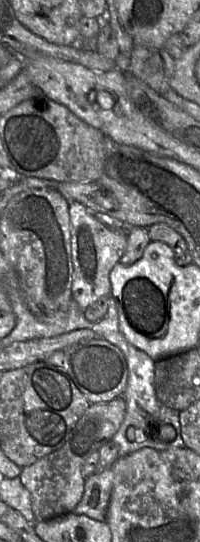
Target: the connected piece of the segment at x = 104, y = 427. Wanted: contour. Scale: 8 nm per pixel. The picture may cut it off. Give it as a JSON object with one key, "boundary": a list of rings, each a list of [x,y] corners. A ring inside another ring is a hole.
{"boundary":[[[123,396],[108,402],[90,404],[59,450],[22,468],[20,480],[30,493],[32,510],[37,522],[73,512],[84,493],[85,479],[81,472],[86,460],[92,453],[111,441],[120,428],[125,413],[126,402]]]}

